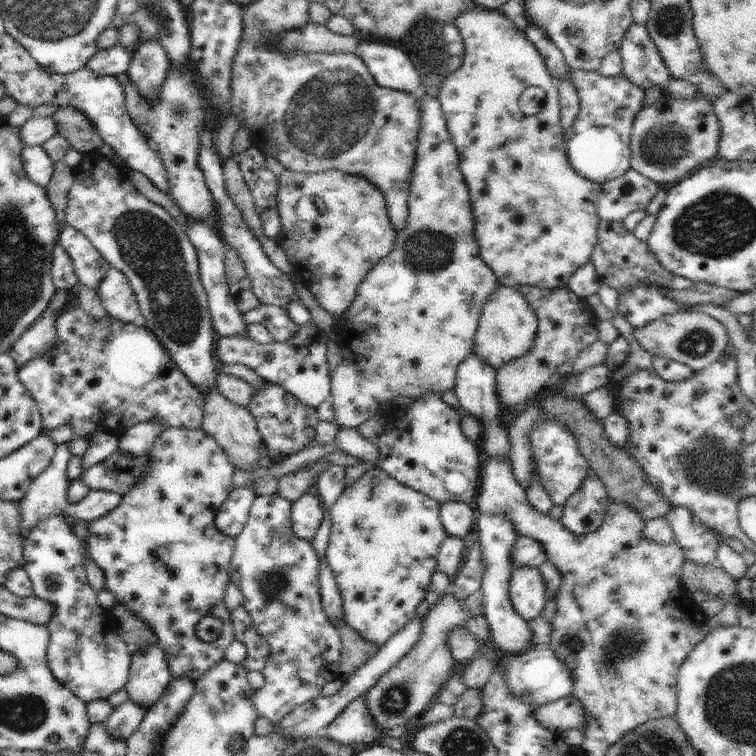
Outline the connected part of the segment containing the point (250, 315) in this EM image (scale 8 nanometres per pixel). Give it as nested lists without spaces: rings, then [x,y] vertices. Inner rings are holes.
[[[261,303],[252,311],[242,313],[242,321],[248,325],[251,323],[262,324],[275,342],[287,342],[298,332],[299,327],[290,318],[286,308]]]

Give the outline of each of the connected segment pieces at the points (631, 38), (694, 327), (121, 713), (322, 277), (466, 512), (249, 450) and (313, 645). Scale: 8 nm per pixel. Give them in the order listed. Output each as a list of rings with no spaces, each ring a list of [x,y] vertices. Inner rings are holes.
[[[633,23],[629,27],[627,34],[624,34],[618,52],[621,57],[623,76],[627,77],[627,80],[632,82],[636,87],[644,90],[659,87],[660,89],[666,90],[669,86],[670,80],[673,77],[671,76],[670,70],[666,67],[656,44],[650,39],[645,25]]]
[[[689,310],[665,315],[643,328],[634,329],[634,337],[650,355],[666,356],[688,366],[694,373],[717,362],[730,344],[728,330],[718,320]]]
[[[128,698],[110,714],[105,724],[112,738],[127,742],[138,731],[146,714],[146,707]]]
[[[286,169],[277,180],[277,210],[282,232],[275,242],[284,250],[296,274],[305,280],[320,307],[335,318],[342,316],[351,306],[358,286],[365,280],[368,272],[392,251],[397,232],[391,226],[385,199],[380,190],[365,177],[350,175],[337,169],[316,173],[296,173]],[[304,196],[310,196],[314,204],[320,204],[318,200],[322,200],[326,207],[324,212],[318,212],[314,220],[302,220],[296,210],[298,202]]]
[[[458,499],[443,501],[440,506],[440,521],[450,537],[463,539],[475,528],[474,505]]]
[[[216,386],[211,387],[209,392],[202,396],[202,399],[204,399],[203,410],[205,412],[200,427],[201,430],[204,430],[205,434],[211,435],[216,440],[216,443],[224,450],[235,470],[248,469],[251,471],[258,468],[256,462],[264,456],[265,448],[256,420],[252,417],[249,409],[226,399],[218,392]]]
[[[278,494],[274,495],[261,495],[257,496],[254,500],[251,510],[249,511],[248,521],[242,530],[242,533],[234,538],[235,546],[233,549],[233,556],[229,565],[229,581],[235,583],[237,588],[241,591],[243,595],[243,608],[250,614],[253,624],[257,629],[258,634],[260,634],[269,645],[270,655],[268,661],[266,662],[266,667],[261,671],[264,676],[264,685],[259,689],[254,691],[253,704],[256,708],[257,714],[259,716],[264,716],[272,722],[275,726],[278,725],[292,710],[295,710],[298,706],[302,704],[311,702],[320,696],[322,688],[336,675],[337,664],[340,661],[341,654],[341,639],[337,629],[334,625],[329,622],[328,616],[324,613],[321,606],[321,595],[319,586],[319,563],[316,550],[311,541],[300,539],[292,529],[291,522],[291,509],[293,503],[289,499],[284,499]]]

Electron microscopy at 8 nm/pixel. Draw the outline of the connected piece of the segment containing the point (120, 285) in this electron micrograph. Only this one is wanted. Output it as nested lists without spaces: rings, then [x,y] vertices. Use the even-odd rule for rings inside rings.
[[[113,267],[97,289],[102,305],[110,317],[123,324],[141,322],[141,311],[128,278]]]

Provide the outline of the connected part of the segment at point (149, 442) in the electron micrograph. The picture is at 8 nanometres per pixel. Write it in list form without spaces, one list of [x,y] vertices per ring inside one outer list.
[[[139,423],[120,436],[117,447],[122,453],[135,458],[148,455],[158,436],[167,428],[161,423]]]

